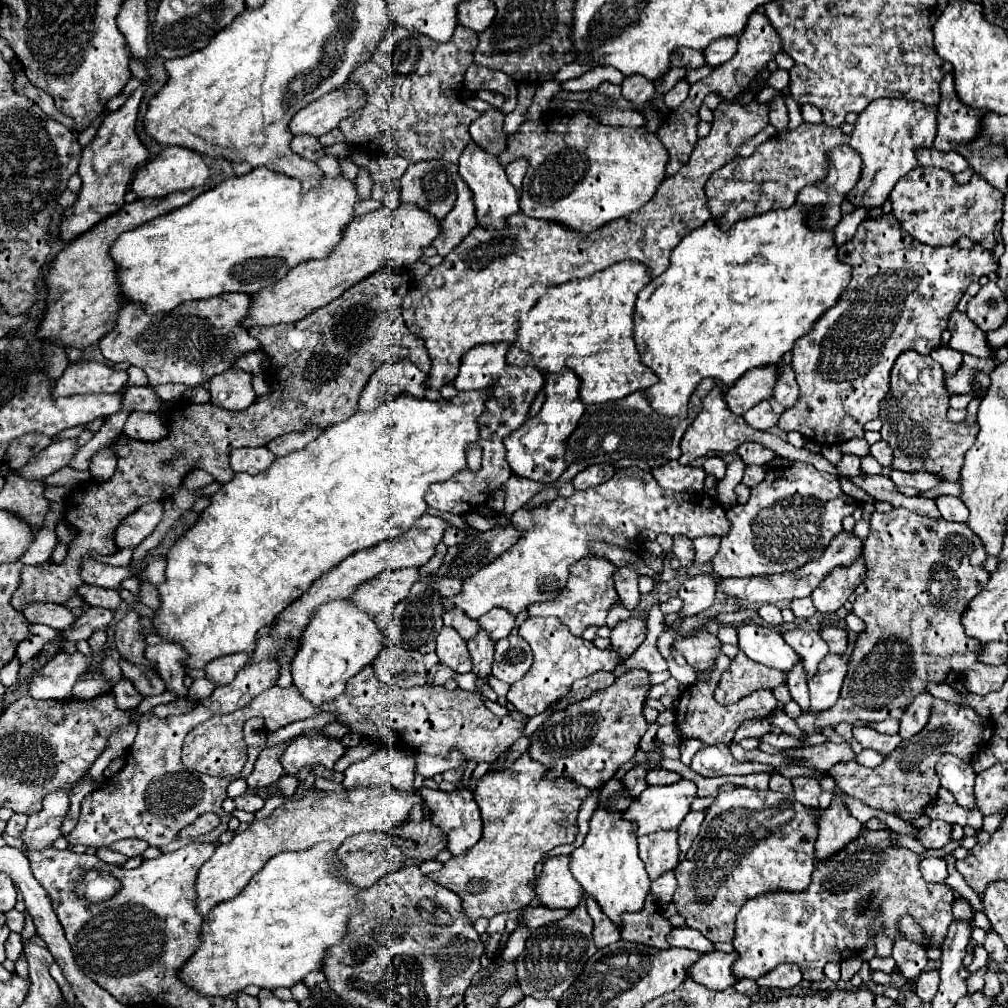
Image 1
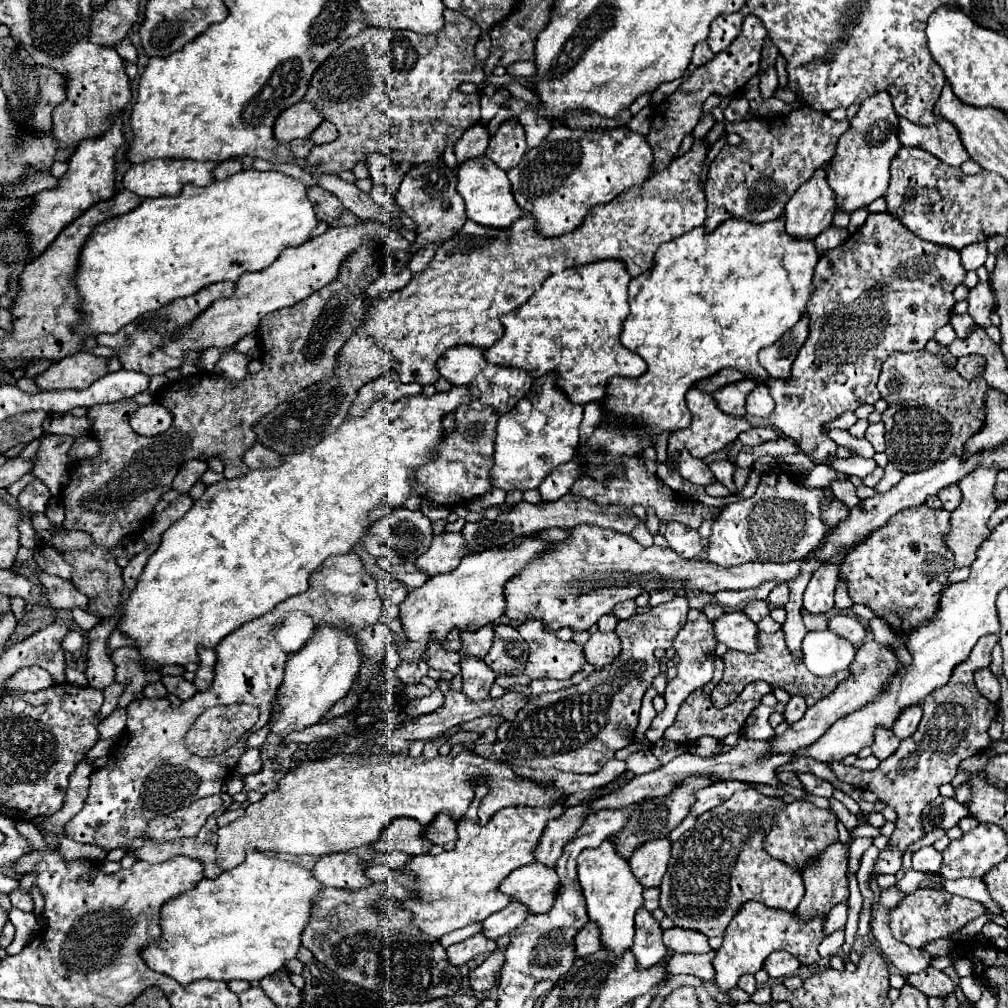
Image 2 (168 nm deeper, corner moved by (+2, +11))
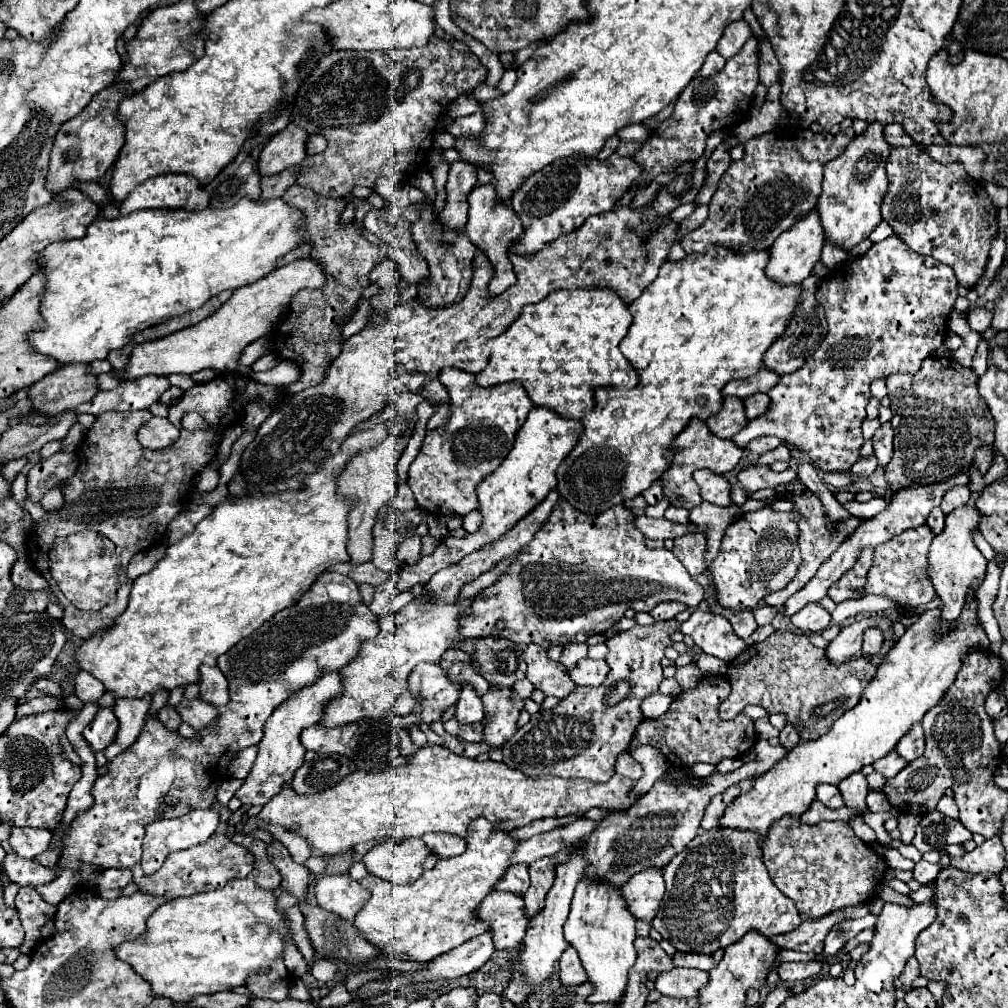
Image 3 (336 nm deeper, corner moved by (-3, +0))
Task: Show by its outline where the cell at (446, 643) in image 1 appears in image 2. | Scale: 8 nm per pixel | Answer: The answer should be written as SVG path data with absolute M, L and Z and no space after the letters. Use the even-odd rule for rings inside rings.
M431 638L431 642L429 642L427 648L429 648L427 650L429 652L429 662L427 664L431 668L441 670L441 672L453 672L453 674L459 674L461 672L461 664L459 664L461 654L459 652L445 650L443 644L437 642L437 640L433 640L433 638Z

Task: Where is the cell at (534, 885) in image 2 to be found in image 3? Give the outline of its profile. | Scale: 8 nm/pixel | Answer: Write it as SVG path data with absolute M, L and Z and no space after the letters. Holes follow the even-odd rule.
M492 891L490 895L486 895L486 899L482 899L476 915L478 915L478 919L486 919L488 927L494 935L496 951L518 949L522 945L522 939L526 935L530 921L524 917L524 899L520 895L512 895L512 893L504 893L504 891Z

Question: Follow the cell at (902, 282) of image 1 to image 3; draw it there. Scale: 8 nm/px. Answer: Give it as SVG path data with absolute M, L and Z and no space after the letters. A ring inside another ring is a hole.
M896 235L874 243L866 255L840 263L832 273L834 275L824 279L816 291L816 299L826 311L828 333L822 345L810 355L814 365L804 365L790 375L782 375L780 383L768 391L770 411L760 419L748 421L748 427L734 435L732 441L744 449L746 443L760 435L776 435L800 447L820 471L846 473L860 459L860 447L864 445L860 425L866 417L870 383L882 375L916 373L920 363L942 345L948 329L948 315L958 297L958 281L950 267L910 251Z

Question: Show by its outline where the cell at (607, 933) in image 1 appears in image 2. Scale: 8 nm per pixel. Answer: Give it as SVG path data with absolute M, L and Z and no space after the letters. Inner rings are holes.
M589 922L579 930L579 934L575 936L575 948L577 956L589 956L601 948L601 932L597 932L597 924Z

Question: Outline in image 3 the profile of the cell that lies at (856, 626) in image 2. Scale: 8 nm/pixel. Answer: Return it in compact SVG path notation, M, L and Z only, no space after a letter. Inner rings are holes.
M866 629L862 651L868 653L868 655L874 655L874 653L880 651L882 643L884 643L884 633L880 629Z

